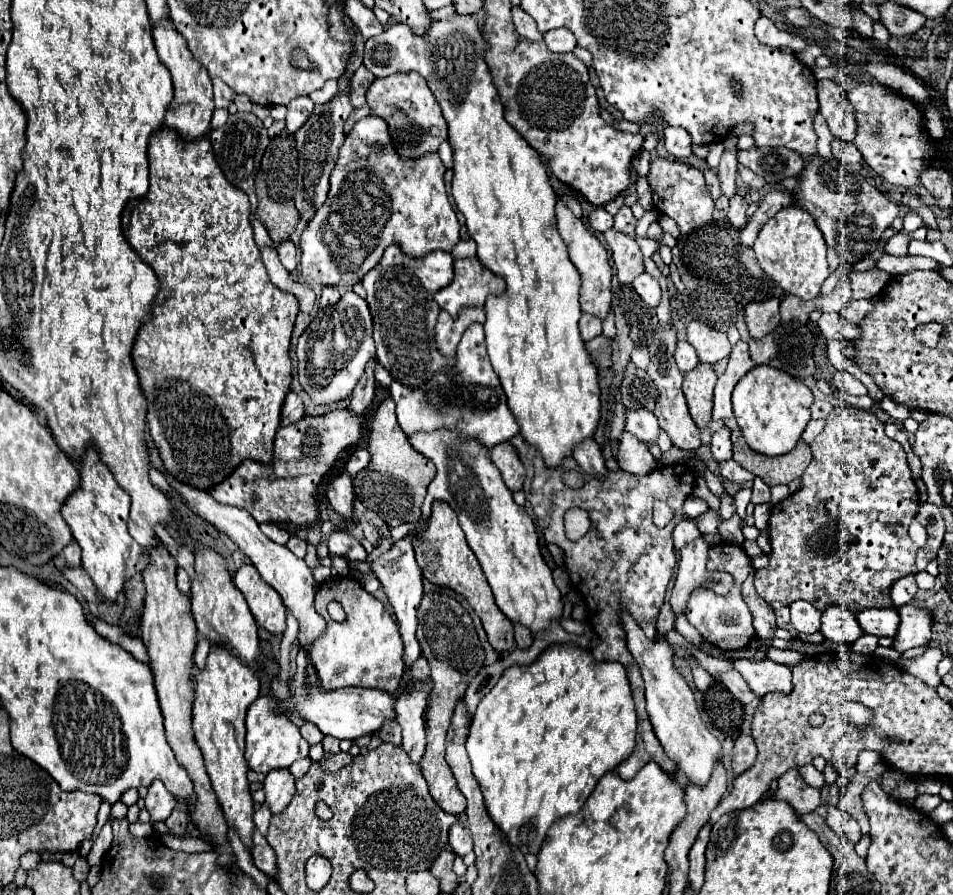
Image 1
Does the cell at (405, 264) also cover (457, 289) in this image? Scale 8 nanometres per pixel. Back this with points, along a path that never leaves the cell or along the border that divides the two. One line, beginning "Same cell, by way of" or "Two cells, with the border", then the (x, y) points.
Two cells, with the border (441, 309), (434, 300), (434, 296), (439, 289), (443, 289), (453, 280), (454, 259)

